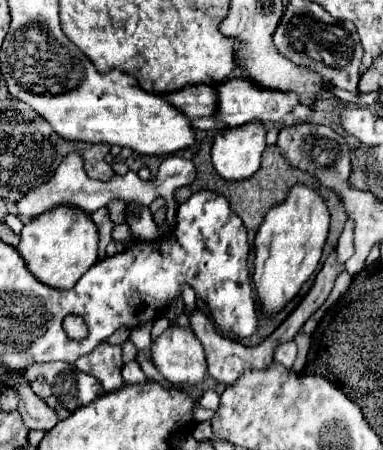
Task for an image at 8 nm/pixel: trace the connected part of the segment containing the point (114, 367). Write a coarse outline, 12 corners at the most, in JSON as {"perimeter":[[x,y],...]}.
{"perimeter":[[101,342],[75,368],[103,390],[123,386],[121,346]]}

